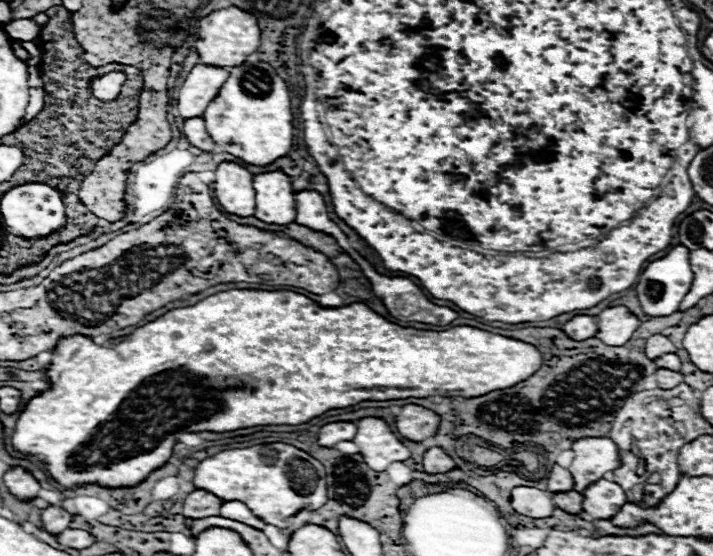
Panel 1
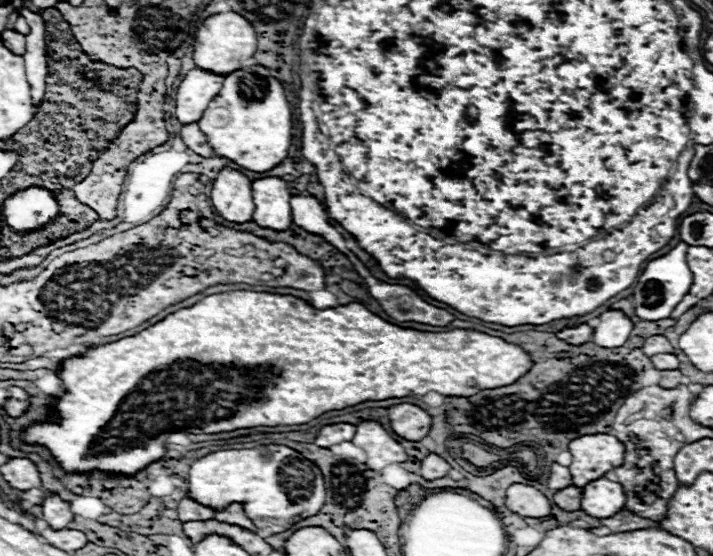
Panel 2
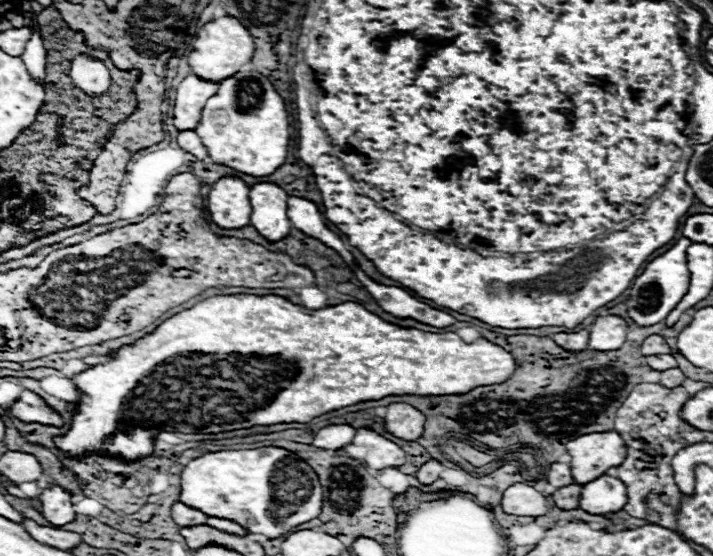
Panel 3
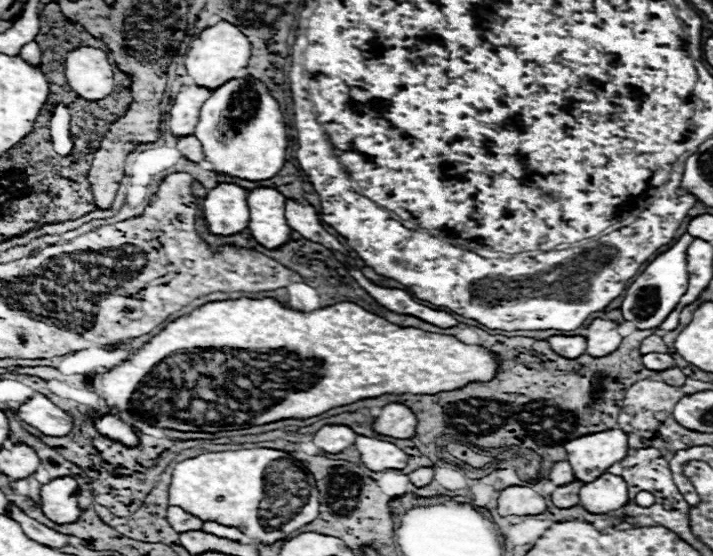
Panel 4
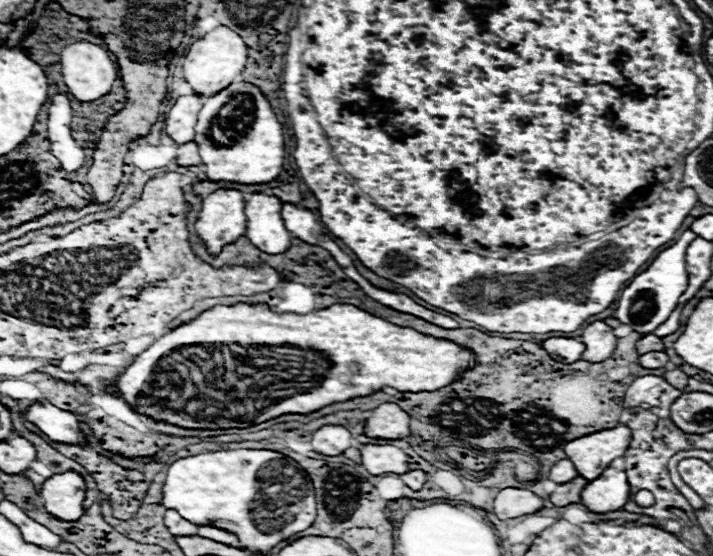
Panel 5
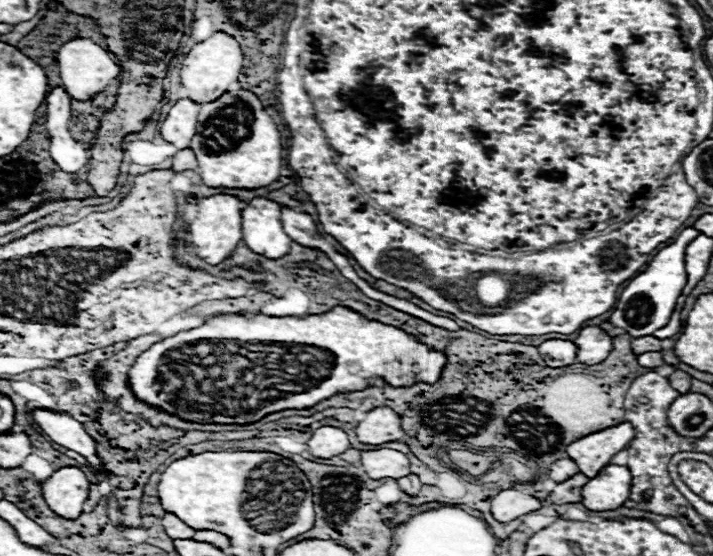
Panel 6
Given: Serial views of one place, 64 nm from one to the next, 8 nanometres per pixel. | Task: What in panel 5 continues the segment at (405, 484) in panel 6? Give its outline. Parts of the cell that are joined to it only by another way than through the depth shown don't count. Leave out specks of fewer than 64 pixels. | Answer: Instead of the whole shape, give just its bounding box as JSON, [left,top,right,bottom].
[402,470,426,490]

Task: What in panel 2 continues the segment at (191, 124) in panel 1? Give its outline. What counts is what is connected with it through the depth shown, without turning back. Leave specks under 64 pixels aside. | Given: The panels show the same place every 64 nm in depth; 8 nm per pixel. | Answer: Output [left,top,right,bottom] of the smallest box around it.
[180,122,212,158]

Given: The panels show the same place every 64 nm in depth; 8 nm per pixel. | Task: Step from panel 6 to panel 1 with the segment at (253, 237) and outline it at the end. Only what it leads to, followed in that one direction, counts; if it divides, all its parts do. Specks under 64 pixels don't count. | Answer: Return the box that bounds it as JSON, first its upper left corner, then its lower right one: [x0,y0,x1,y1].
[254,172,296,224]

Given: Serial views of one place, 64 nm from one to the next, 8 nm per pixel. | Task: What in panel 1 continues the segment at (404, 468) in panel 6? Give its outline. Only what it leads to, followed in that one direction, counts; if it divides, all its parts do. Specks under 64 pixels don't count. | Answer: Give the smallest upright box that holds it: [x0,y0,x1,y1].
[354,418,410,472]

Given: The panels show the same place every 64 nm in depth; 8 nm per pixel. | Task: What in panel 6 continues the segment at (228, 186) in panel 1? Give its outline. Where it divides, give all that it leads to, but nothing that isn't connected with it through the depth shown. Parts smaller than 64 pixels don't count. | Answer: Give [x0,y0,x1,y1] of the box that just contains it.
[188,194,242,266]

